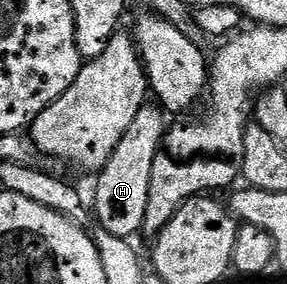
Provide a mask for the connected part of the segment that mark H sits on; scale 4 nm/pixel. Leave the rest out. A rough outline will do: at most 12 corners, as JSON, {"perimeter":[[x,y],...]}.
{"perimeter":[[145,104],[97,176],[101,229],[143,230],[154,159],[168,130]]}

